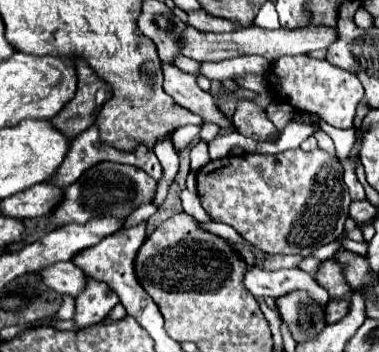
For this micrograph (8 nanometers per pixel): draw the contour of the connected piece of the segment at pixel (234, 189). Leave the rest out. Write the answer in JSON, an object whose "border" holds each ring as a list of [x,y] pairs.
{"border":[[[283,151],[277,155],[237,155],[209,161],[197,173],[197,187],[203,209],[221,223],[235,227],[249,243],[265,253],[283,253],[283,255],[311,255],[313,249],[327,245],[341,237],[343,225],[349,211],[349,191],[343,183],[343,171],[333,157],[325,151]]]}

